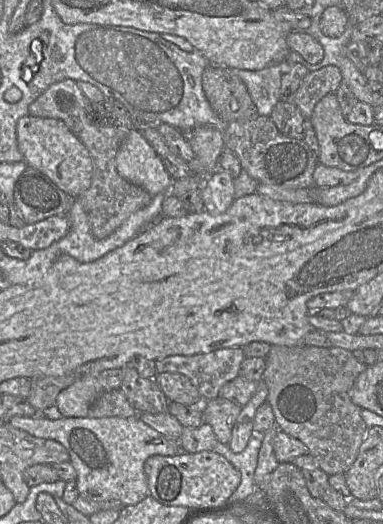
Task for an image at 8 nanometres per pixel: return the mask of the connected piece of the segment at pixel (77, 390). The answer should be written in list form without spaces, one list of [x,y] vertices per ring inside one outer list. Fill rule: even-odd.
[[[97,375],[81,376],[62,390],[56,399],[56,407],[63,417],[87,417],[90,406],[105,391]]]

